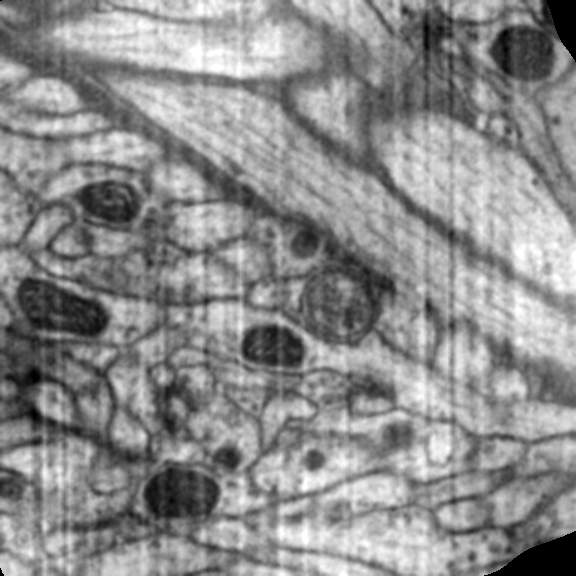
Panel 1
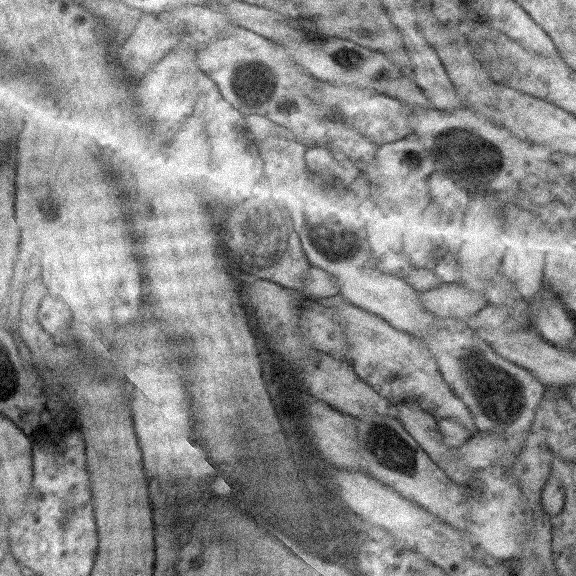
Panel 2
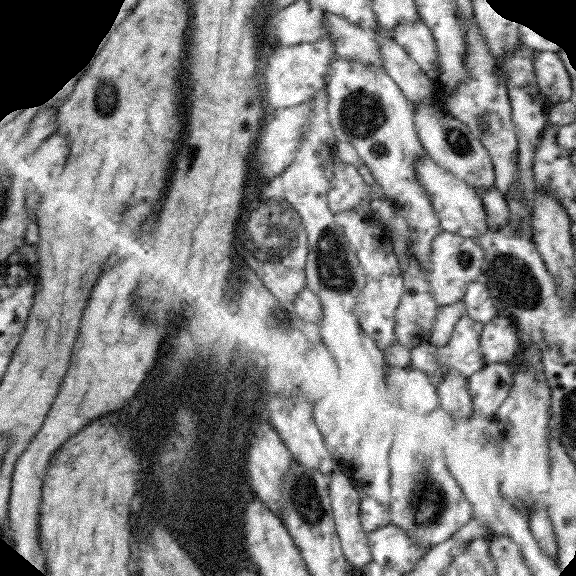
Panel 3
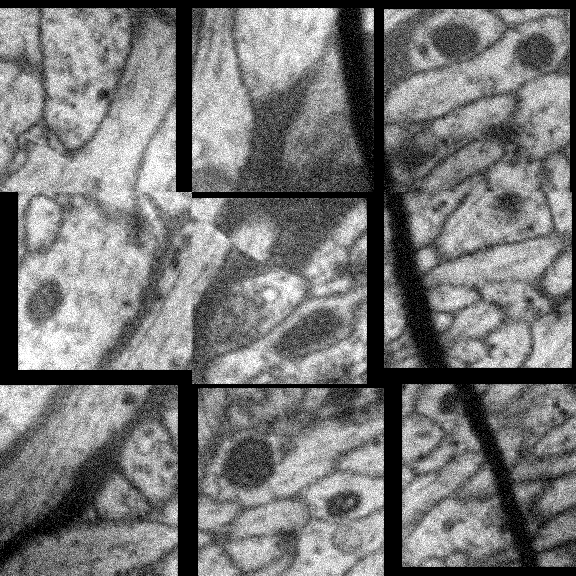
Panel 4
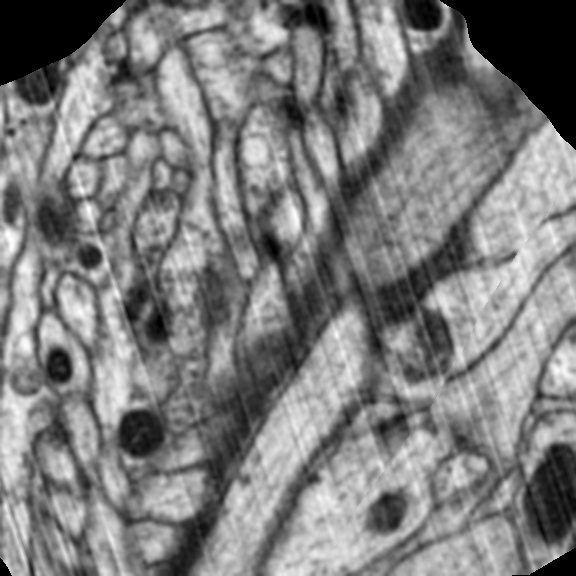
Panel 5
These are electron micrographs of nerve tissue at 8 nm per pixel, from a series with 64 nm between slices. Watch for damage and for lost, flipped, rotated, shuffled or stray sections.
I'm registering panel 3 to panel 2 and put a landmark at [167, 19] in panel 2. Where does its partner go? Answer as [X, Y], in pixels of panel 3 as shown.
[318, 16]

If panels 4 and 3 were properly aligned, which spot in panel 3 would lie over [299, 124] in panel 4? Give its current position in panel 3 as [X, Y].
[174, 414]

